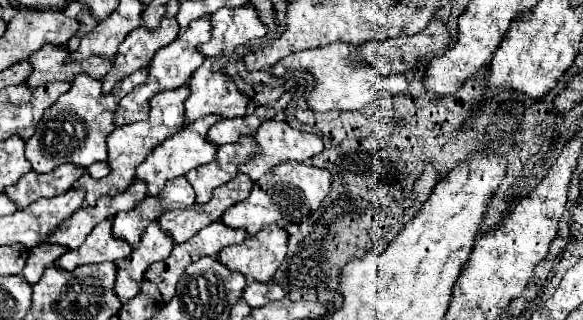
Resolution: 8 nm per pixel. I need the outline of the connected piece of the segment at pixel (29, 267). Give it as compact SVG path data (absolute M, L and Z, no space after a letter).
M38 244L36 248L32 248L32 250L30 250L30 256L28 256L28 260L26 260L24 272L22 272L24 280L26 280L30 286L34 286L34 284L40 280L42 272L44 272L46 268L54 266L54 262L56 262L64 252L66 252L66 248L58 248L58 244Z

